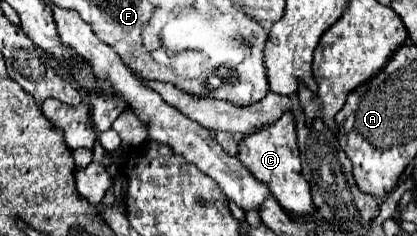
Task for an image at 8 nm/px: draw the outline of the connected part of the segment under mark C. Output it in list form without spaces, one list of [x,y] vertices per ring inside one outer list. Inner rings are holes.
[[[287,112],[277,122],[273,122],[269,128],[243,138],[239,142],[237,158],[243,162],[243,166],[249,166],[249,172],[259,182],[265,182],[269,186],[271,194],[285,208],[287,214],[291,214],[293,218],[303,218],[303,216],[311,216],[315,212],[309,182],[301,174],[301,160],[299,160],[293,114]]]

